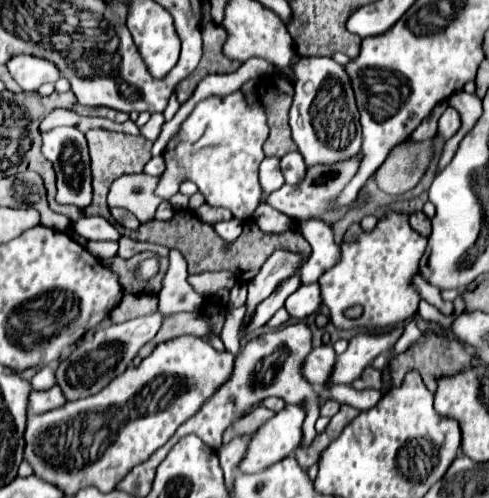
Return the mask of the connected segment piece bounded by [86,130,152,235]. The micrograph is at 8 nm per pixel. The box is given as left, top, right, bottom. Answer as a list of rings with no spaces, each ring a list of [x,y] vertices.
[[[90,130],[90,132],[86,132],[86,138],[88,138],[88,148],[91,160],[90,168],[93,187],[92,201],[97,201],[97,210],[92,210],[92,212],[97,212],[98,216],[104,216],[104,218],[116,226],[123,235],[127,235],[129,230],[118,224],[111,216],[107,205],[107,196],[112,182],[114,182],[118,176],[132,174],[132,172],[142,172],[144,164],[150,160],[150,148],[152,148],[152,142],[146,140],[144,136],[116,134],[116,132],[110,132],[110,130]]]

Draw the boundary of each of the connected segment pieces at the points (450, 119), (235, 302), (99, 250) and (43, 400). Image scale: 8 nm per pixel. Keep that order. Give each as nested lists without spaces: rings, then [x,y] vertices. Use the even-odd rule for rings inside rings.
[[[446,108],[446,112],[440,116],[440,122],[438,122],[438,132],[436,136],[442,138],[442,140],[448,140],[452,138],[460,128],[460,114],[454,110],[454,108]]]
[[[236,284],[232,290],[230,290],[230,306],[238,308],[238,306],[244,306],[246,302],[246,284]]]
[[[86,240],[86,250],[100,258],[100,260],[108,260],[108,258],[114,258],[116,252],[118,252],[118,244],[116,242],[110,242],[110,240]]]
[[[52,386],[52,388],[48,388],[48,390],[42,390],[42,392],[32,390],[32,392],[28,394],[28,412],[40,414],[40,412],[58,408],[60,404],[66,402],[66,398],[62,398],[62,396],[64,396],[64,394],[62,394],[60,388],[56,388],[56,386]]]

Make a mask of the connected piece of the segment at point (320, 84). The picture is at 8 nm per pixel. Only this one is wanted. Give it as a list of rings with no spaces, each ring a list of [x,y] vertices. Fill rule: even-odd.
[[[302,58],[294,66],[296,84],[294,100],[290,108],[290,128],[292,140],[296,142],[306,164],[332,164],[344,158],[350,158],[360,152],[362,146],[362,128],[360,114],[354,102],[354,92],[350,78],[342,64],[336,64],[332,58]]]

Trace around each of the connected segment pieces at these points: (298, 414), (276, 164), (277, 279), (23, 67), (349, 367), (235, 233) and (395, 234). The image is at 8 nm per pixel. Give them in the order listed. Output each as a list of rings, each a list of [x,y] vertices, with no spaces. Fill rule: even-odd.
[[[300,404],[284,406],[272,420],[268,420],[252,438],[240,472],[260,472],[268,466],[284,460],[302,442],[302,422],[306,410]]]
[[[266,156],[260,164],[260,184],[264,190],[262,204],[266,202],[266,196],[274,190],[278,190],[284,184],[284,176],[280,170],[280,158],[278,156]]]
[[[276,250],[260,268],[260,272],[254,276],[254,280],[248,282],[248,314],[246,320],[252,316],[254,308],[268,298],[282,280],[294,276],[298,268],[302,266],[304,256],[296,252],[286,252],[286,250]]]
[[[30,54],[14,56],[6,66],[22,90],[38,90],[44,82],[56,82],[60,78],[60,70],[54,64]]]
[[[402,328],[392,330],[390,334],[358,334],[350,340],[350,346],[344,354],[336,356],[336,364],[330,372],[330,378],[326,380],[326,386],[334,384],[350,384],[354,382],[362,370],[380,354],[394,346],[394,342],[400,338]]]
[[[233,218],[229,221],[222,221],[212,224],[214,230],[222,236],[222,238],[231,244],[242,233],[242,220]]]
[[[386,210],[380,216],[374,230],[364,232],[360,224],[352,224],[342,238],[342,255],[340,262],[326,270],[318,284],[322,292],[322,302],[330,310],[330,322],[336,328],[388,328],[412,318],[418,310],[418,290],[410,284],[410,280],[418,274],[418,262],[428,244],[426,236],[420,236],[408,224],[408,214]],[[370,244],[396,244],[396,252],[386,246],[370,246]],[[360,304],[364,314],[358,320],[350,320],[344,316],[344,310]]]

